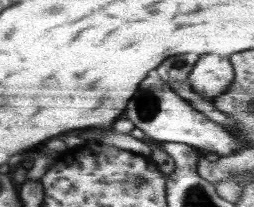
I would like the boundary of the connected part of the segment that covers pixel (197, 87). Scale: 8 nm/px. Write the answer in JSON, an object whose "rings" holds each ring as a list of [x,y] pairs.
{"rings":[[[205,55],[195,63],[186,82],[197,95],[212,100],[227,91],[233,75],[233,67],[227,57]]]}

